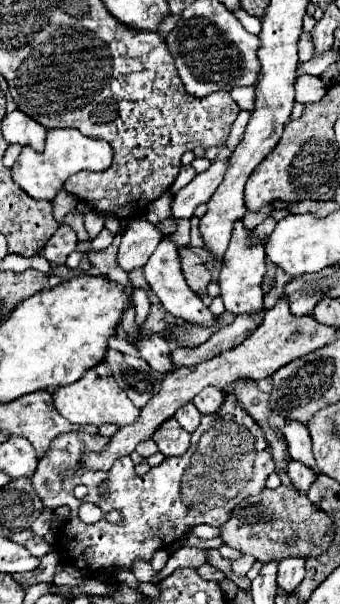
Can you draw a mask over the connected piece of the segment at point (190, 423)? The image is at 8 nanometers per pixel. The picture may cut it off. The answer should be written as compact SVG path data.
M191 402L185 404L183 408L179 408L177 414L175 414L175 418L181 424L181 428L187 430L189 434L193 434L193 430L197 430L197 424L201 422L201 414L197 412L197 408Z

